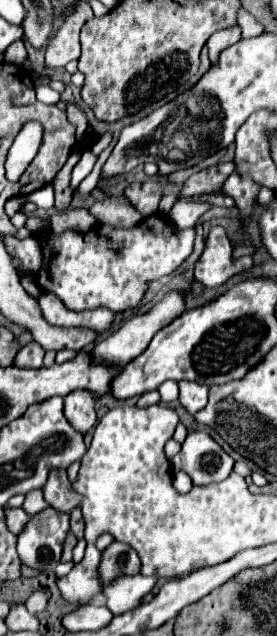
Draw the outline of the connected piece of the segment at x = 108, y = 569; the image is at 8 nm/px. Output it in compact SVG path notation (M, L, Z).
M112 542L104 552L102 552L102 560L98 566L98 576L102 586L112 584L114 578L122 576L122 574L134 574L140 570L140 558L138 554L120 542Z

